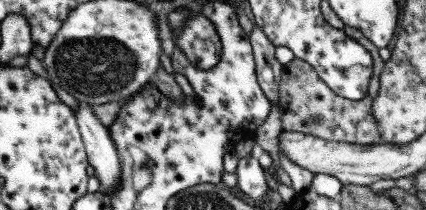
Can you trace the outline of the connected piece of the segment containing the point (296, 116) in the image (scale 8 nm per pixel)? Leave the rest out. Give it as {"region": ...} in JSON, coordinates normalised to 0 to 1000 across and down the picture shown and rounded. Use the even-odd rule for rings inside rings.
{"region":[[[871,233],[873,352],[862,443],[838,481],[786,452],[742,338],[707,281],[690,276],[660,314],[653,395],[653,514],[664,624],[697,624],[784,676],[885,690],[899,681],[885,586],[871,533],[873,471],[885,452],[887,386],[901,295],[887,271],[887,233]]]}

